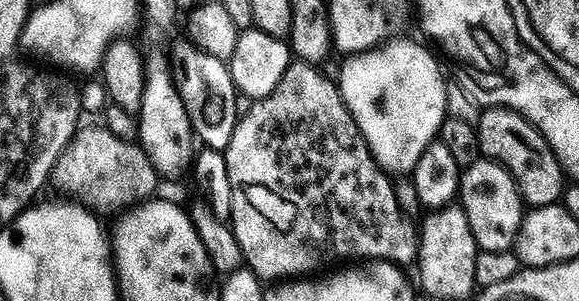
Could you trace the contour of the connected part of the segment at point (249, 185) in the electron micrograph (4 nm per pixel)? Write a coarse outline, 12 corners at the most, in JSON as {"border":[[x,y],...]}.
{"border":[[294,60],[223,150],[262,283],[419,233],[340,88]]}

